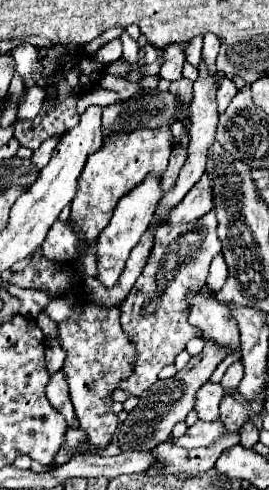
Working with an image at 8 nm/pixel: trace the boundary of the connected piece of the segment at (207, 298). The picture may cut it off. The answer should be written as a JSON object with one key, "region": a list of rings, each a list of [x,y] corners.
{"region":[[[207,289],[197,295],[189,295],[189,303],[189,323],[201,331],[201,337],[223,347],[227,355],[239,353],[239,331],[229,309]]]}

